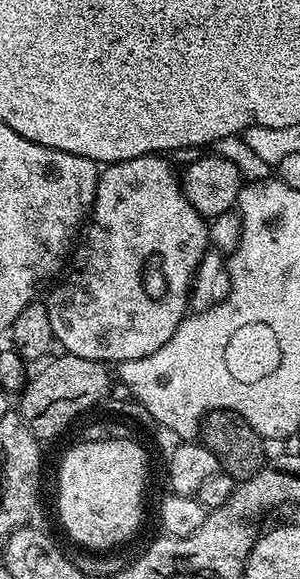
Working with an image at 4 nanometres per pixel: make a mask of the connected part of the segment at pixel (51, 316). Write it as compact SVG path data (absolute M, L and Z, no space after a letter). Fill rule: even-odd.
M145 154L132 160L109 163L99 173L92 221L85 227L84 237L77 243L72 254L72 261L57 283L59 286L51 292L50 298L45 299L48 320L52 320L55 343L59 347L62 346L61 349L65 353L75 354L84 360L96 360L107 364L140 360L140 356L152 356L152 352L156 352L156 348L168 344L168 340L172 340L172 332L176 332L178 325L188 316L188 311L191 309L191 286L194 282L194 274L211 245L210 228L207 219L203 218L200 212L196 212L196 208L192 208L192 204L186 199L186 193L182 191L179 171L174 171L173 164L166 158L169 157L162 154Z

